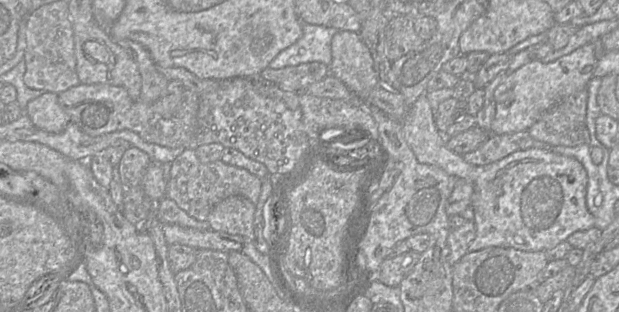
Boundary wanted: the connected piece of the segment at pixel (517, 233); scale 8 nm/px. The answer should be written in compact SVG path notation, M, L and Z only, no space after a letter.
M426 93L412 104L402 120L406 142L420 163L443 169L449 175L472 182L474 192L471 205L475 213L476 237L468 247L469 252L487 247L512 247L523 251L546 251L554 248L576 231L588 230L595 225L595 217L586 204L588 177L583 165L573 157L564 156L542 148L515 151L503 159L487 164L473 165L463 155L450 150L443 134L438 130L432 107Z

